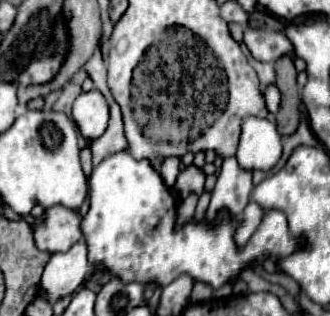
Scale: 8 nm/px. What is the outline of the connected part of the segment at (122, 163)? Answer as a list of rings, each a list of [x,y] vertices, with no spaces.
[[[128,151],[104,159],[90,175],[90,211],[80,219],[90,265],[102,265],[128,283],[156,281],[166,285],[166,281],[186,273],[218,289],[222,283],[236,279],[242,267],[256,265],[268,255],[290,255],[304,245],[304,241],[290,235],[282,211],[264,213],[262,225],[242,251],[234,243],[238,221],[228,221],[226,213],[220,215],[214,227],[208,227],[204,221],[200,225],[188,223],[180,233],[174,233],[176,205],[178,195],[162,183],[146,159],[136,161]]]

